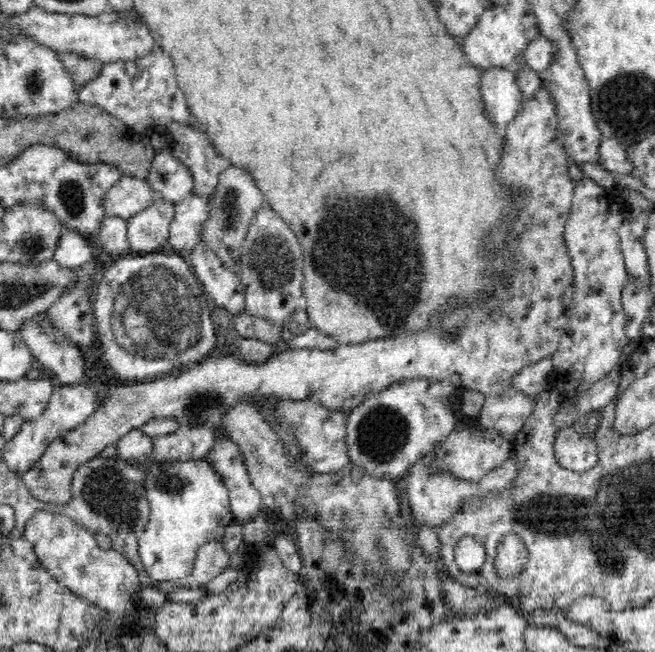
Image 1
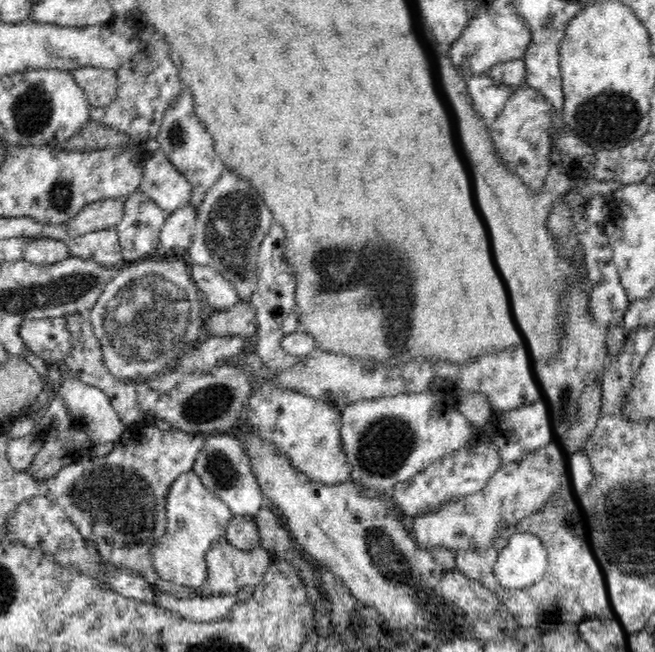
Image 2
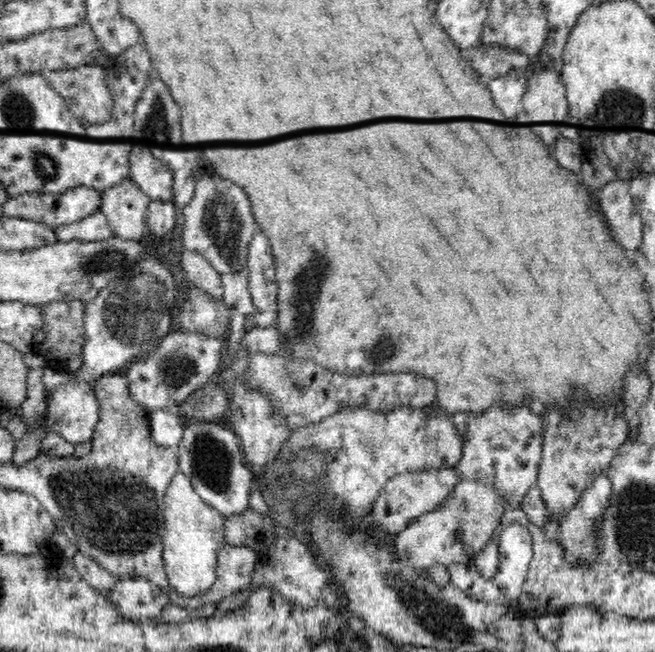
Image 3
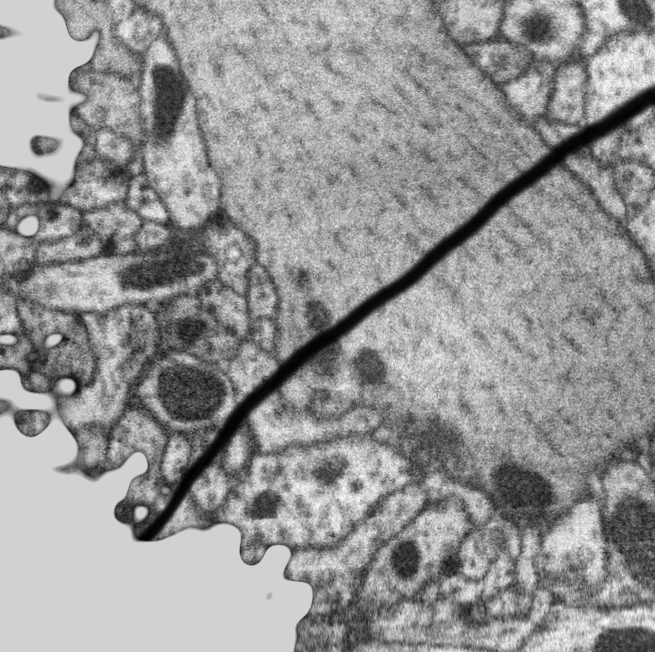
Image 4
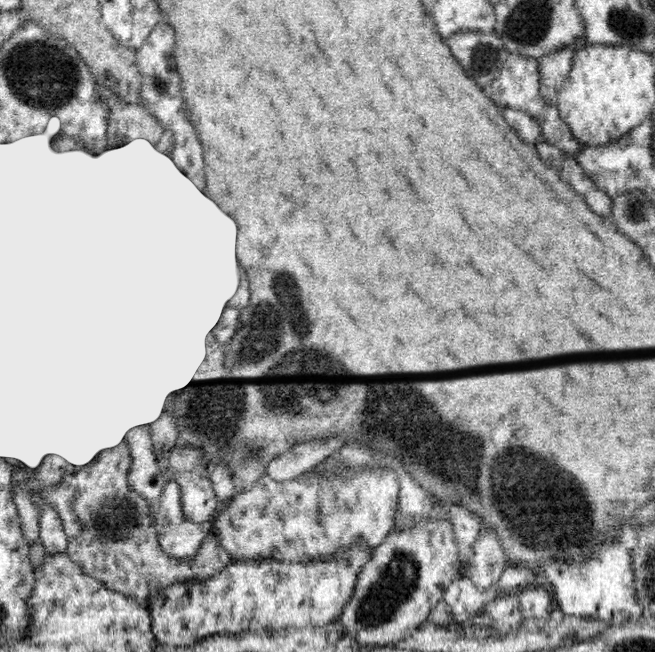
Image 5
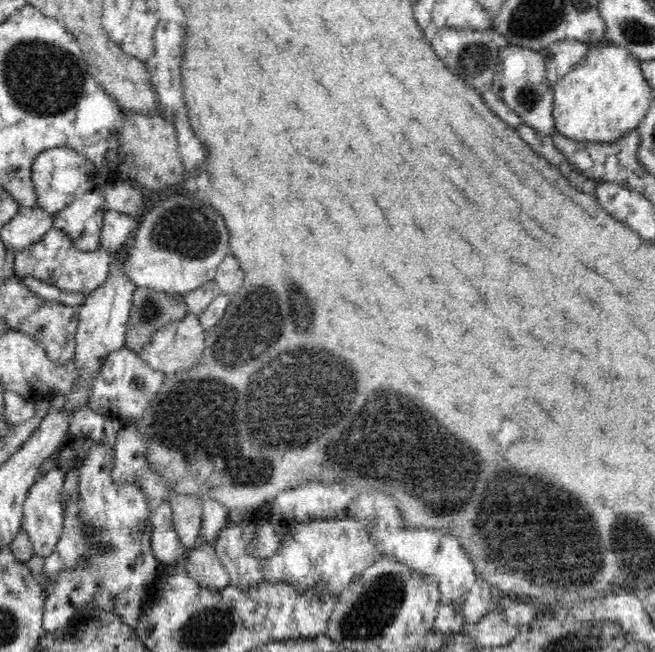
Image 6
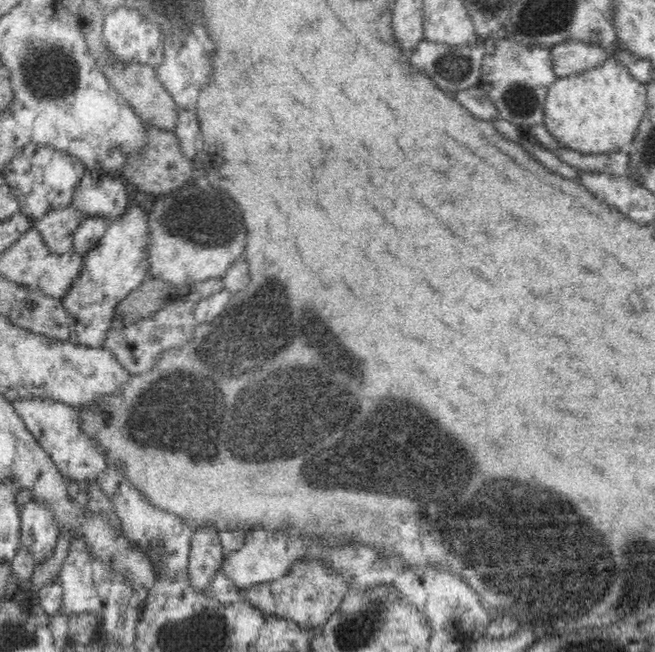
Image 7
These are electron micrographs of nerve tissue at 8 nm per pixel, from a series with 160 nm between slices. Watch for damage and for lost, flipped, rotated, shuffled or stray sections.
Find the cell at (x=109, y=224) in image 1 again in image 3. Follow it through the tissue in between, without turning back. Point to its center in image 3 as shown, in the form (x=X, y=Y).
(x=96, y=229)

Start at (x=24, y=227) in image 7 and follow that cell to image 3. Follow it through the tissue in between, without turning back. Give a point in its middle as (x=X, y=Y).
(x=81, y=202)

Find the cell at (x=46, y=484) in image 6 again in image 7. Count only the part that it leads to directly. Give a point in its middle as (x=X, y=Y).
(x=40, y=527)

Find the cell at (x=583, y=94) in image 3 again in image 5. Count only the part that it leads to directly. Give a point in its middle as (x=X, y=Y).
(x=611, y=89)

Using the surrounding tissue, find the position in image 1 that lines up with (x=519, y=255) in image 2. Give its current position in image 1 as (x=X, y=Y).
(x=542, y=260)

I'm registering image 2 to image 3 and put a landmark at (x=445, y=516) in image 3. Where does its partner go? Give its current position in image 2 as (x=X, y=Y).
(x=454, y=521)

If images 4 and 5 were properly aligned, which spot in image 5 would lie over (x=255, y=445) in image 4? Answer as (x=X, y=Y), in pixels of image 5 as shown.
(x=258, y=448)

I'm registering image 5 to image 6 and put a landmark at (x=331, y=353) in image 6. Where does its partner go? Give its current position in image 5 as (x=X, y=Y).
(x=331, y=368)

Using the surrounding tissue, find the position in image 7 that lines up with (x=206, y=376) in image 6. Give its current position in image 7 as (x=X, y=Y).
(x=203, y=375)

